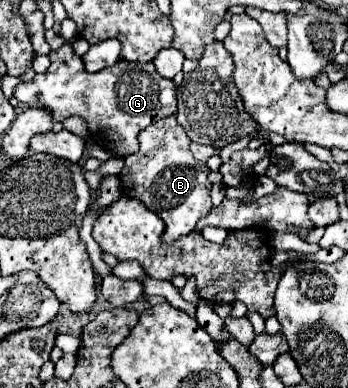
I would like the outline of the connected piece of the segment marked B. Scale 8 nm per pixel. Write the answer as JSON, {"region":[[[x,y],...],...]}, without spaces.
{"region":[[[175,115],[143,129],[143,133],[139,133],[139,145],[141,147],[137,153],[125,157],[125,167],[119,173],[121,193],[143,201],[147,209],[153,209],[167,225],[163,241],[171,243],[195,231],[197,221],[211,211],[211,183],[207,181],[209,167],[199,165],[199,161],[193,157],[189,149],[191,141],[185,129],[177,123]]]}

